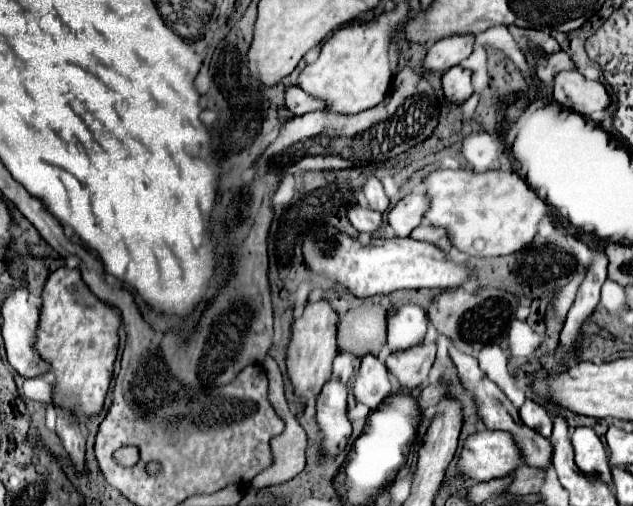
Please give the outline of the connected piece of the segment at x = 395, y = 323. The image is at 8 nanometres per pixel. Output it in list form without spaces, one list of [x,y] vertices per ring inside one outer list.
[[[405,304],[389,316],[389,332],[387,332],[387,350],[409,350],[425,340],[427,332],[427,316],[415,304]]]

